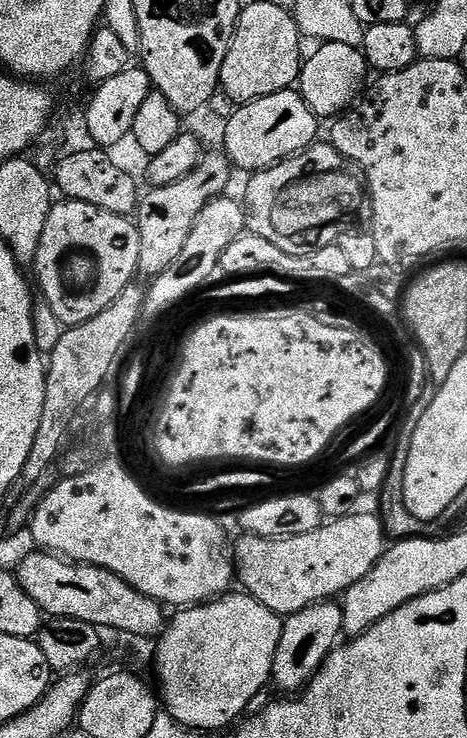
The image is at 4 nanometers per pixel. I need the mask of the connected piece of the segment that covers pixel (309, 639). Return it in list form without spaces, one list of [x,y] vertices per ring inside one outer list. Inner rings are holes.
[[[336,602],[311,604],[306,606],[306,610],[298,610],[293,616],[287,617],[282,626],[278,650],[274,650],[271,683],[284,691],[281,693],[299,693],[324,665],[332,649],[337,647],[343,632],[342,610]]]

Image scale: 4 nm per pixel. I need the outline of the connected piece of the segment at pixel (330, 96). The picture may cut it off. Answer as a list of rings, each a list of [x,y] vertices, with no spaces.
[[[330,43],[320,44],[317,49],[309,60],[307,57],[301,63],[298,91],[306,102],[306,106],[310,106],[310,110],[315,116],[334,118],[346,112],[356,102],[365,89],[370,69],[360,48],[341,43]]]

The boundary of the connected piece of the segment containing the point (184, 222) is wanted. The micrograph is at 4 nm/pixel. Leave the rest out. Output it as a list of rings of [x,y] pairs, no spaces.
[[[217,150],[201,155],[200,164],[186,178],[174,182],[165,188],[152,188],[141,195],[134,223],[140,230],[138,246],[138,272],[141,277],[155,278],[178,258],[182,246],[186,246],[186,238],[190,238],[190,230],[194,230],[194,222],[198,214],[211,200],[229,191],[228,179],[234,175],[234,169],[225,153]]]

